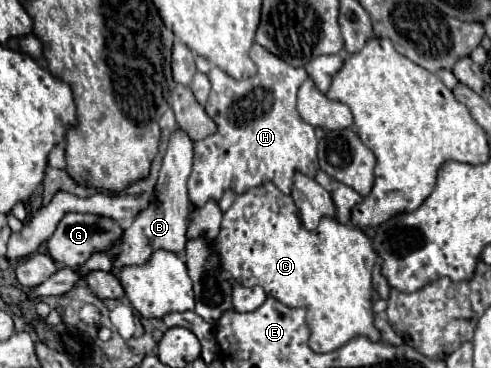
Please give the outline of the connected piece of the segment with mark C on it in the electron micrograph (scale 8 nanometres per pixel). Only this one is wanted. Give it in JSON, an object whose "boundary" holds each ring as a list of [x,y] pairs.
{"boundary":[[[264,184],[264,186],[258,186],[258,188],[252,188],[244,194],[240,194],[234,204],[230,206],[230,210],[224,214],[222,218],[222,234],[216,236],[216,240],[212,242],[212,248],[218,252],[220,256],[220,248],[222,248],[222,256],[220,256],[220,262],[222,262],[222,270],[230,272],[232,278],[242,284],[242,286],[262,286],[266,296],[272,296],[276,300],[280,300],[282,304],[304,304],[306,308],[306,324],[310,328],[310,348],[314,352],[332,352],[340,346],[344,346],[348,340],[352,340],[354,336],[368,336],[370,340],[380,340],[380,332],[374,328],[372,324],[372,302],[370,302],[370,294],[372,294],[372,268],[376,264],[376,252],[372,250],[372,244],[370,240],[366,238],[366,234],[360,230],[360,228],[354,228],[354,226],[342,226],[338,224],[334,218],[322,218],[320,220],[320,226],[316,230],[306,230],[300,222],[300,216],[298,216],[298,208],[294,206],[294,200],[292,196],[286,196],[282,194],[274,184]]]}

